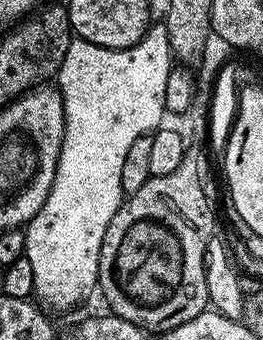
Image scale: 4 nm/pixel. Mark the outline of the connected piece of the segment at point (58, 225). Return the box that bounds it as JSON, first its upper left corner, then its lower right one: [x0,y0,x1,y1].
[25,24,173,310]

